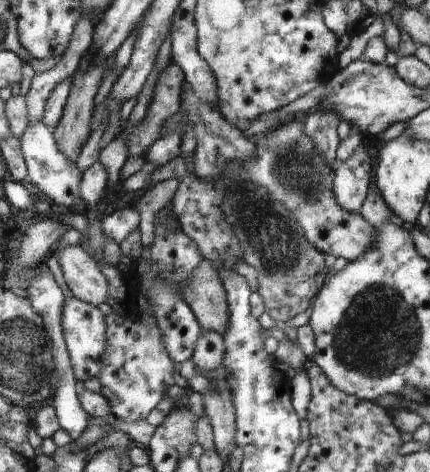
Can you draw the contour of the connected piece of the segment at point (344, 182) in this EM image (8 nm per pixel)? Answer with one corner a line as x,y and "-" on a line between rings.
360,145
345,162
338,162
333,177
333,192
338,206
360,214
365,204
372,180
368,152

